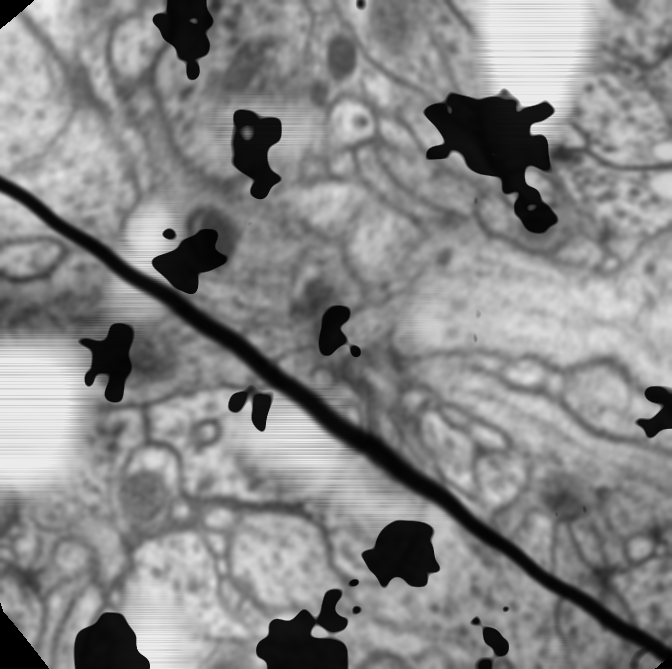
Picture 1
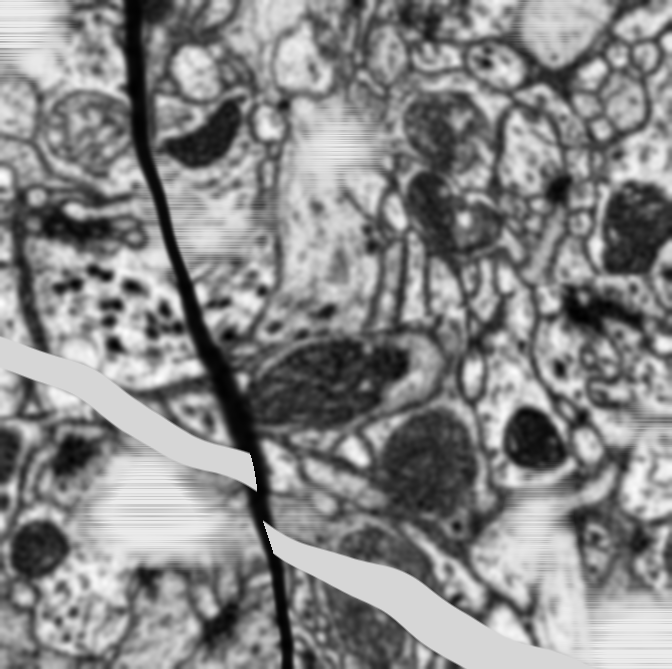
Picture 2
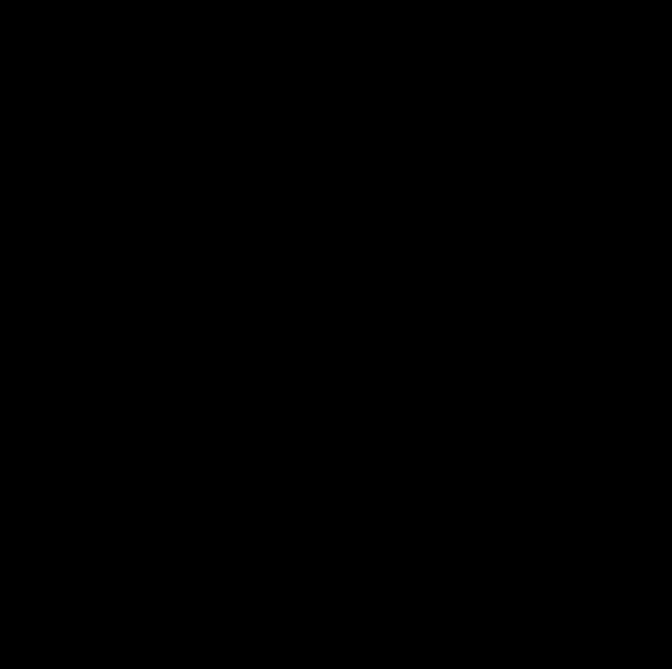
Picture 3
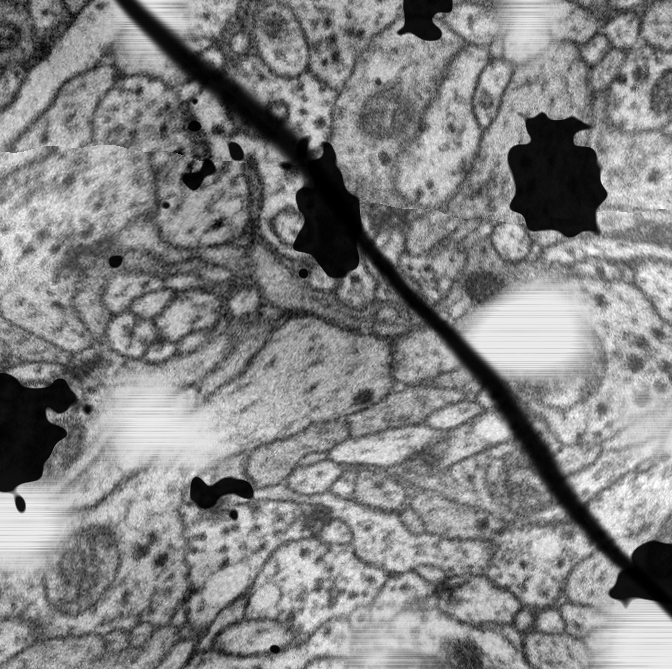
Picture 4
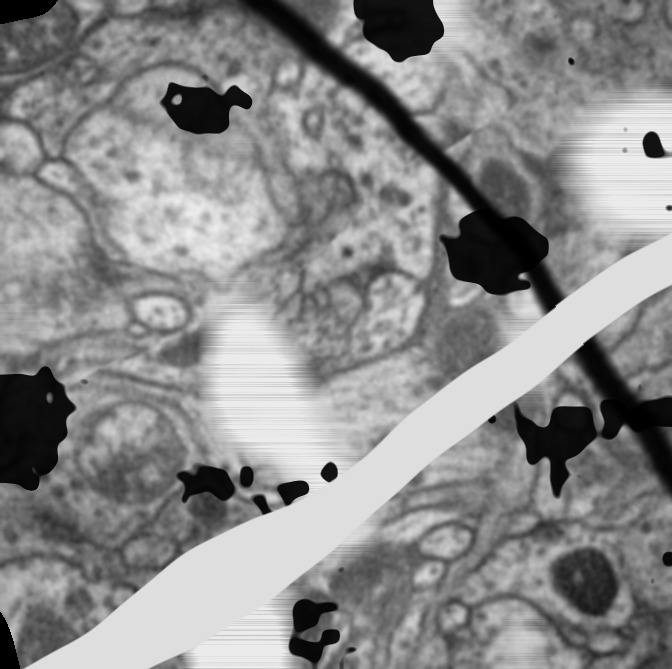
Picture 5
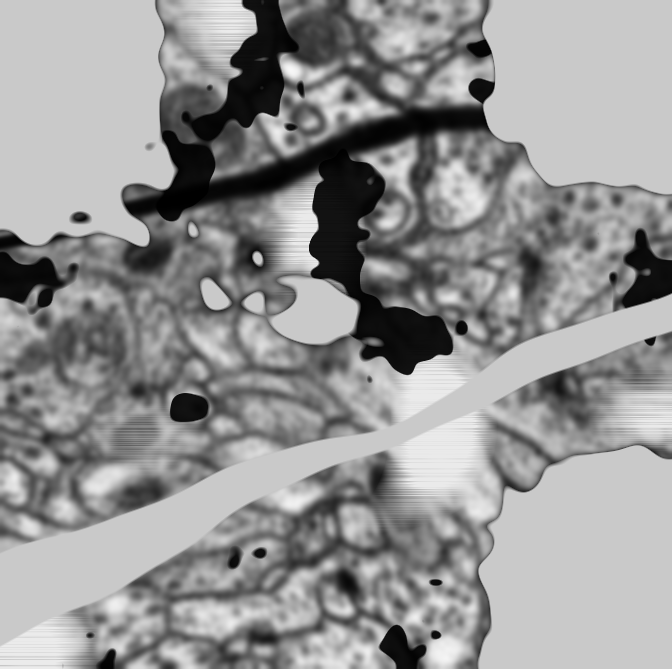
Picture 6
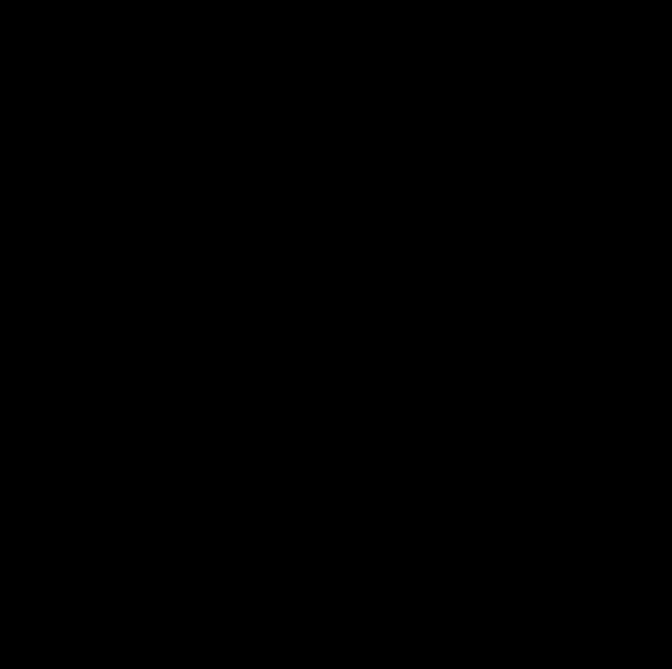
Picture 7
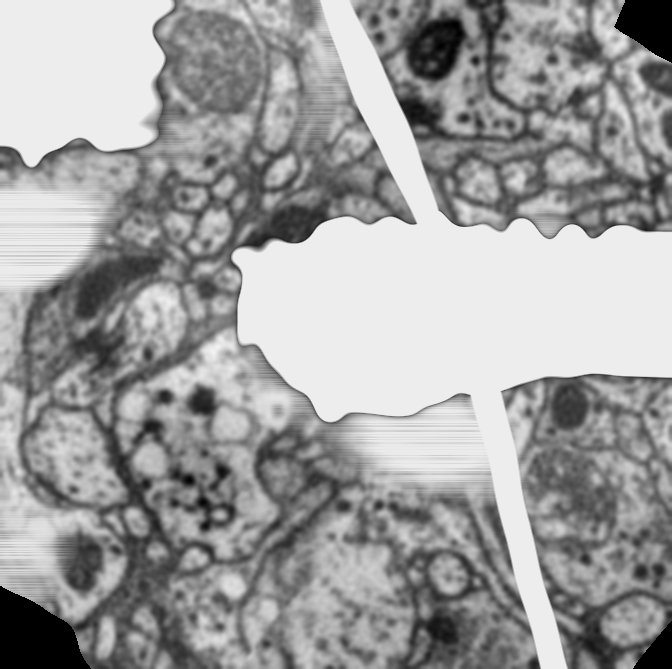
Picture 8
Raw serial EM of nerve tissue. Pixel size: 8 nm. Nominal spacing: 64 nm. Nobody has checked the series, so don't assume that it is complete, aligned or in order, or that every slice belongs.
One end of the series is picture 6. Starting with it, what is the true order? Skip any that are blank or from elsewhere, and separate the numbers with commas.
6, 1, 4, 8, 5, 2

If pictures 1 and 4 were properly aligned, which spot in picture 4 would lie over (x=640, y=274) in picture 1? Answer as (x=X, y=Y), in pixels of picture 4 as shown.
(x=169, y=517)

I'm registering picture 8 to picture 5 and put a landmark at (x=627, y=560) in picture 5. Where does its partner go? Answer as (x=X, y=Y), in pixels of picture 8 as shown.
(x=398, y=34)

